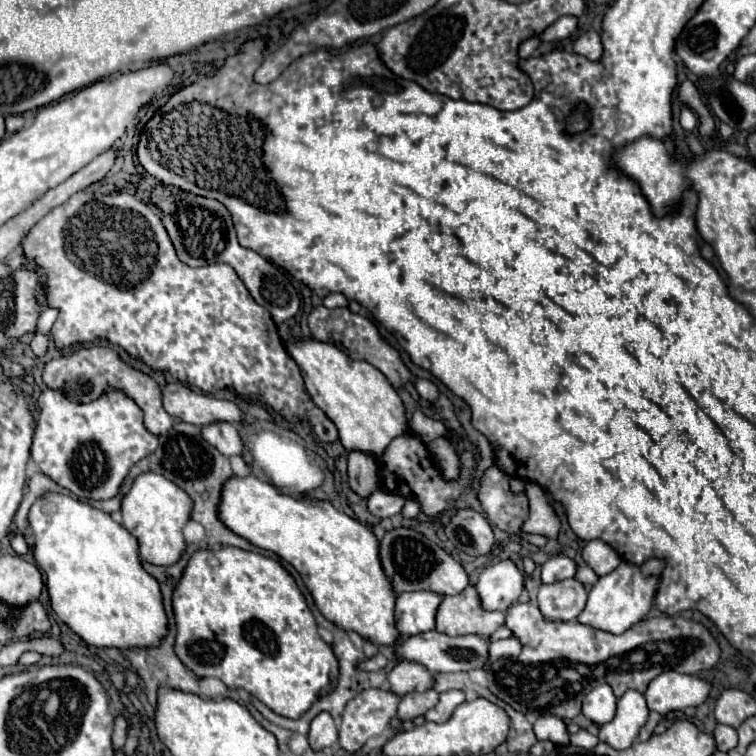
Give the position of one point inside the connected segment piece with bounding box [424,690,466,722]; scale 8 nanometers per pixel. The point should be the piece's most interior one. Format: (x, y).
(449, 700)

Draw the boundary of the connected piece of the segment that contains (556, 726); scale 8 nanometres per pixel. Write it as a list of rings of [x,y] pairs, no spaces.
[[[540,716],[534,722],[534,734],[538,740],[550,740],[556,746],[566,746],[570,742],[566,722],[558,716]]]

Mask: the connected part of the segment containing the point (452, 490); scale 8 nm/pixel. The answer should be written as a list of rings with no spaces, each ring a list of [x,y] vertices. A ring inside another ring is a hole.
[[[404,434],[396,440],[392,440],[392,444],[386,448],[386,452],[382,454],[380,458],[380,476],[382,476],[382,488],[388,490],[388,492],[394,492],[394,494],[402,494],[406,498],[416,498],[420,504],[422,504],[422,510],[430,516],[438,516],[442,510],[446,510],[448,502],[458,498],[460,492],[464,488],[470,486],[472,482],[472,466],[474,466],[474,448],[468,444],[468,442],[462,442],[458,440],[458,454],[460,454],[460,460],[462,460],[462,476],[458,482],[448,482],[440,476],[440,470],[436,466],[436,460],[434,456],[430,454],[430,450],[426,448],[426,444],[412,436],[412,434]]]

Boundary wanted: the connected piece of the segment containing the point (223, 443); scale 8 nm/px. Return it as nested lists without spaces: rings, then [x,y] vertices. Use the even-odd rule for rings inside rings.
[[[214,422],[202,428],[202,438],[206,438],[214,448],[218,448],[224,456],[242,456],[244,442],[234,424]]]

